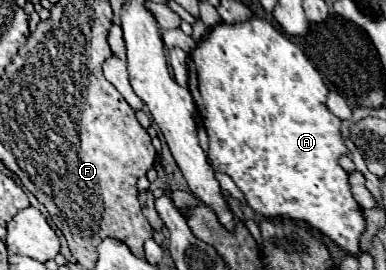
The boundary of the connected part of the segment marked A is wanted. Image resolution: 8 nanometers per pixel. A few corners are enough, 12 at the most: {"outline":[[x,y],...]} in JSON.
{"outline":[[262,18],[188,60],[252,210],[350,254],[366,228],[328,88]]}

